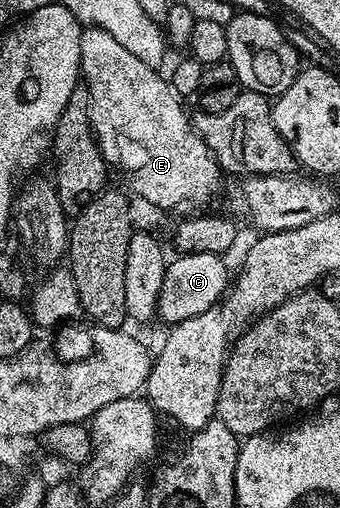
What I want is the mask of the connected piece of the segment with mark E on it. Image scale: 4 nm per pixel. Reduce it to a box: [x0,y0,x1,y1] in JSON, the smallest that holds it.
[81,26,221,208]

